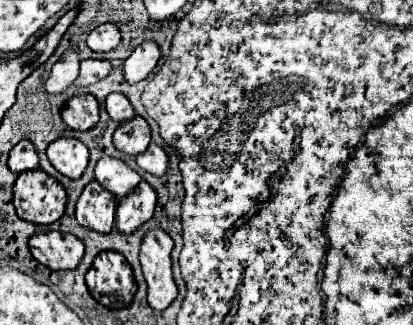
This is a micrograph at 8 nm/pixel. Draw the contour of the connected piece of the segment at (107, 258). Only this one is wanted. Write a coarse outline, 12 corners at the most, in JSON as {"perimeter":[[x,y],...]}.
{"perimeter":[[101,252],[85,280],[107,308],[127,308],[137,292],[119,252]]}

